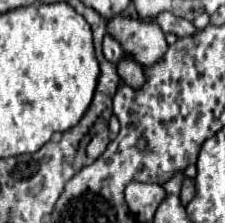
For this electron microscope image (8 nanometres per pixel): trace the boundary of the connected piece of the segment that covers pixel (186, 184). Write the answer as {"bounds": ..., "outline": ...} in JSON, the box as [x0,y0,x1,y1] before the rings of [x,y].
{"bounds":[180,178,194,206],"outline":[[[186,178],[184,182],[182,182],[182,190],[180,190],[180,202],[182,202],[182,206],[188,206],[188,202],[194,198],[194,180],[190,180],[190,178]]]}

